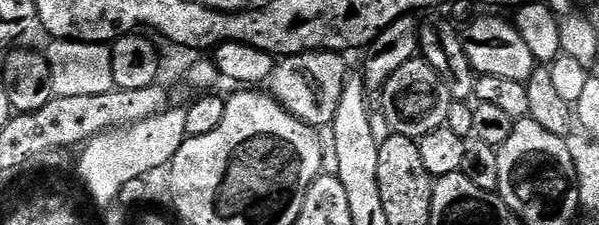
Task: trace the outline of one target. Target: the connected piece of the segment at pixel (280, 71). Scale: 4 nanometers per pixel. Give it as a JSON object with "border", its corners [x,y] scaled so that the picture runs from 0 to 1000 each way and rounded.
{"border":[[[508,227],[503,244],[479,244],[464,258],[456,289],[456,316],[446,356],[447,418],[479,502],[486,502],[499,538],[524,573],[548,569],[559,520],[559,484],[566,484],[566,431],[573,431],[576,360],[586,329],[586,302],[576,284],[578,249],[559,227]]]}

